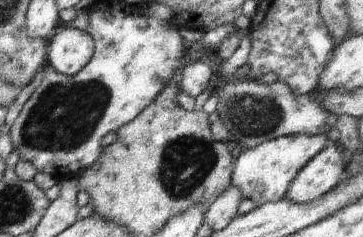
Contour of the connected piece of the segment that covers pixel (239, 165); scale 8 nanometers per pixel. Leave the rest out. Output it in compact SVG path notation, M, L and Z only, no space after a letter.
M328 132L319 134L290 134L289 136L280 136L279 138L267 141L258 147L249 149L241 153L234 162L233 167L233 185L241 189L243 195L254 202L255 209L274 203L287 197L290 186L294 178L316 157L326 145L330 143Z

